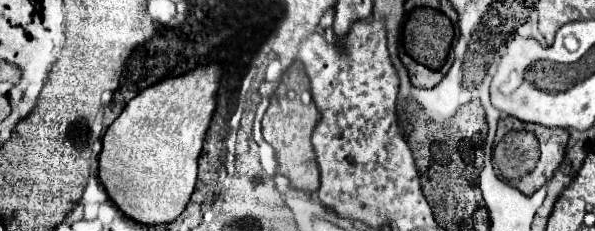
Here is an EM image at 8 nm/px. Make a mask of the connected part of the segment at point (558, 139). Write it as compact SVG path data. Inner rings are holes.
M505 118L505 120L501 120L501 124L497 128L497 136L503 136L513 128L533 132L541 144L541 158L539 158L535 170L525 174L519 180L509 180L509 184L515 186L517 190L521 190L523 194L533 194L553 176L553 172L561 164L561 160L565 156L565 144L567 144L569 134L565 128L547 128L541 124L521 122L517 118Z

